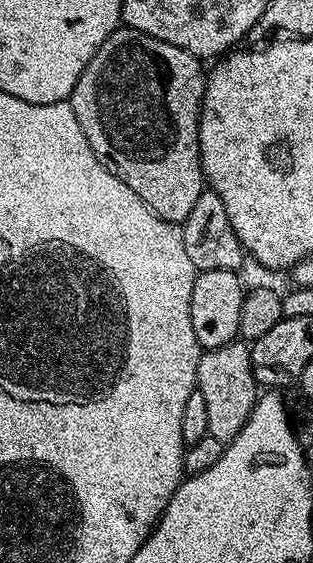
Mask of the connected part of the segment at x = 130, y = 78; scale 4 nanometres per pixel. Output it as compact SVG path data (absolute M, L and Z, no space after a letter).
M120 27L109 35L109 39L105 39L105 43L101 43L101 47L97 47L93 59L89 59L89 67L85 67L85 71L81 71L81 79L77 79L77 87L73 87L69 98L73 107L73 115L77 115L77 123L81 123L81 131L85 131L85 139L89 139L92 157L96 157L109 172L117 175L117 179L121 179L121 183L125 183L125 187L129 187L129 191L133 191L139 196L142 204L166 221L182 223L189 215L189 211L193 211L197 199L205 192L203 164L199 154L199 112L203 106L203 96L207 90L208 79L205 69L203 73L203 65L204 62L200 58L194 57L193 54L181 47L173 47L173 43L153 39L136 29Z

